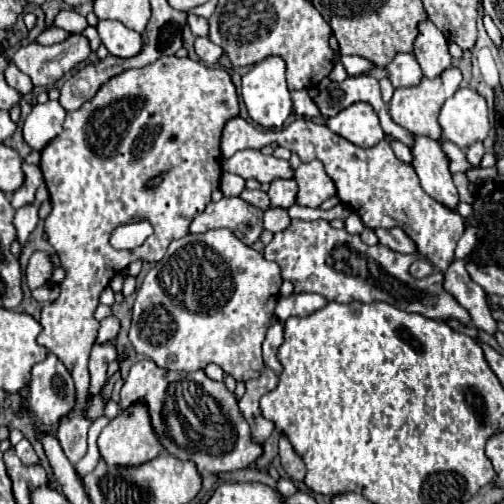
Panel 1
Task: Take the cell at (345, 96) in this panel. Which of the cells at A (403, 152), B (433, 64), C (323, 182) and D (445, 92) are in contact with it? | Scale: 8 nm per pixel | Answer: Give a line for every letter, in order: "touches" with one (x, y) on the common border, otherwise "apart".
A: touches (398, 140)
B: apart
C: apart
D: touches (395, 121)

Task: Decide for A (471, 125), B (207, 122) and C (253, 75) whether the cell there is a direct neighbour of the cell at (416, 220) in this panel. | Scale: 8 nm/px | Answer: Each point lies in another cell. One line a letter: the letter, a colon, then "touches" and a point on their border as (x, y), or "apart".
A: apart
B: touches (221, 135)
C: touches (267, 128)

